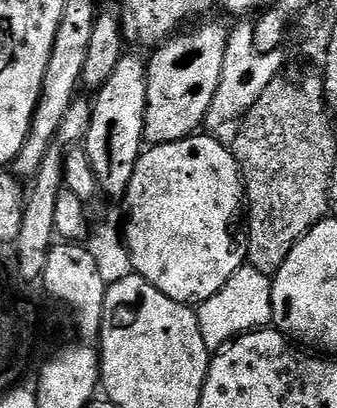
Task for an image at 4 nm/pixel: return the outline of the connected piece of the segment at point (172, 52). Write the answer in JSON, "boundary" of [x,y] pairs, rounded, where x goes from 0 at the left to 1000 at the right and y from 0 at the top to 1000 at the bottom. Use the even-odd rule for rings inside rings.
{"boundary":[[[605,56],[585,61],[599,66],[576,64],[516,83],[445,132],[457,132],[454,137],[439,137],[430,341],[445,353],[552,341],[605,304],[614,267],[626,267],[626,238],[638,238],[638,218],[650,218],[650,179],[662,179],[662,130],[674,120],[682,69],[656,56]]]}

